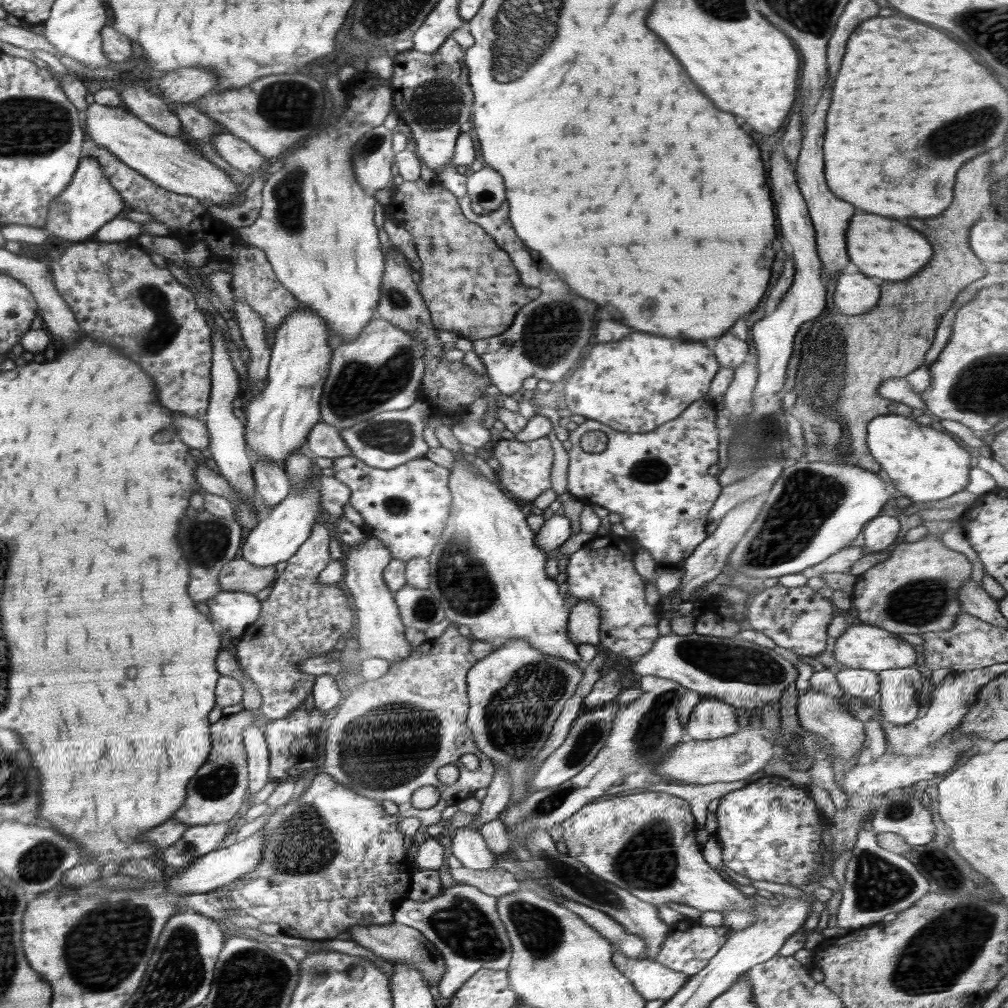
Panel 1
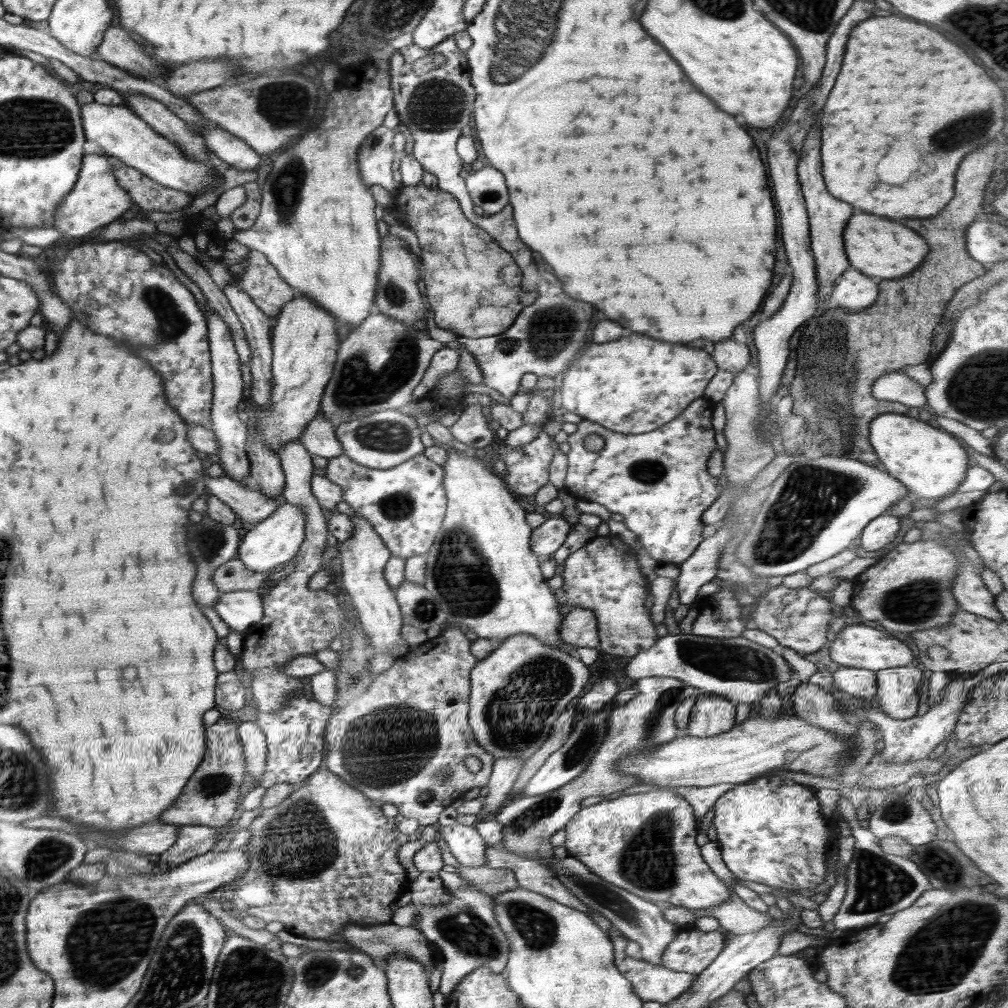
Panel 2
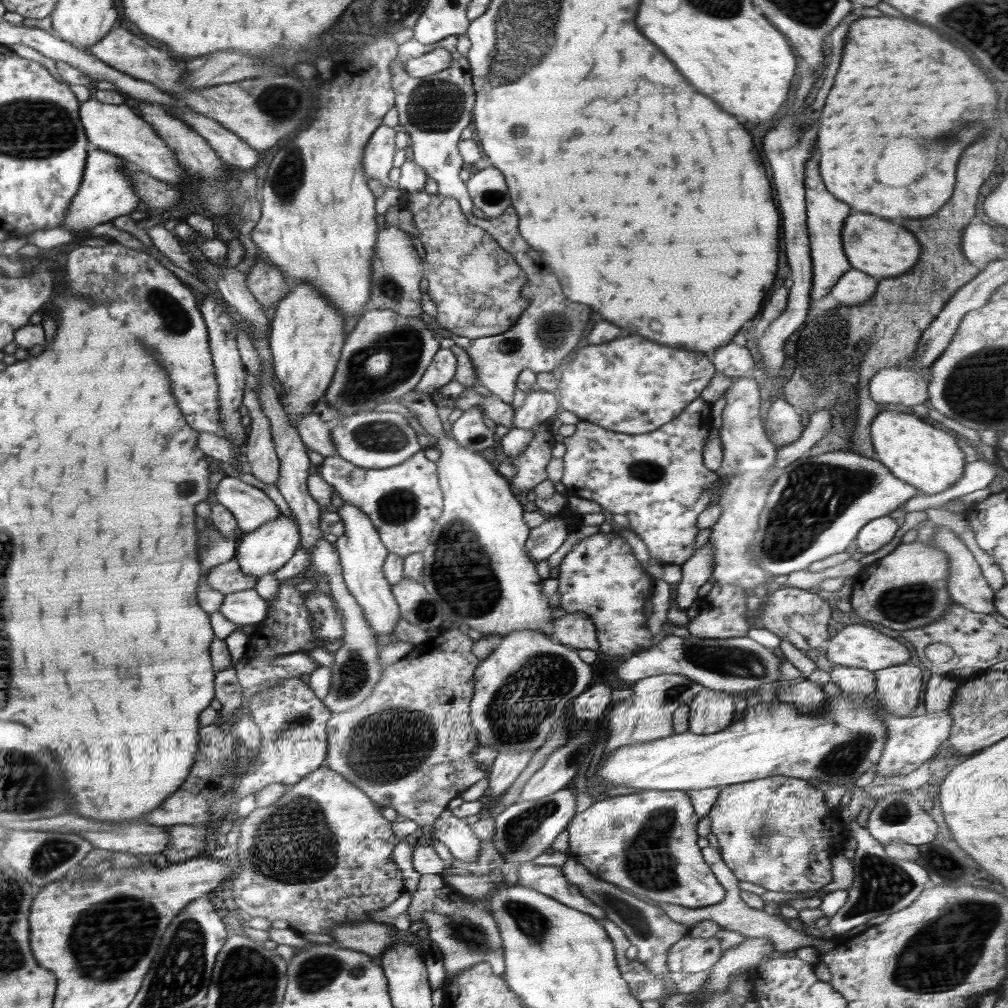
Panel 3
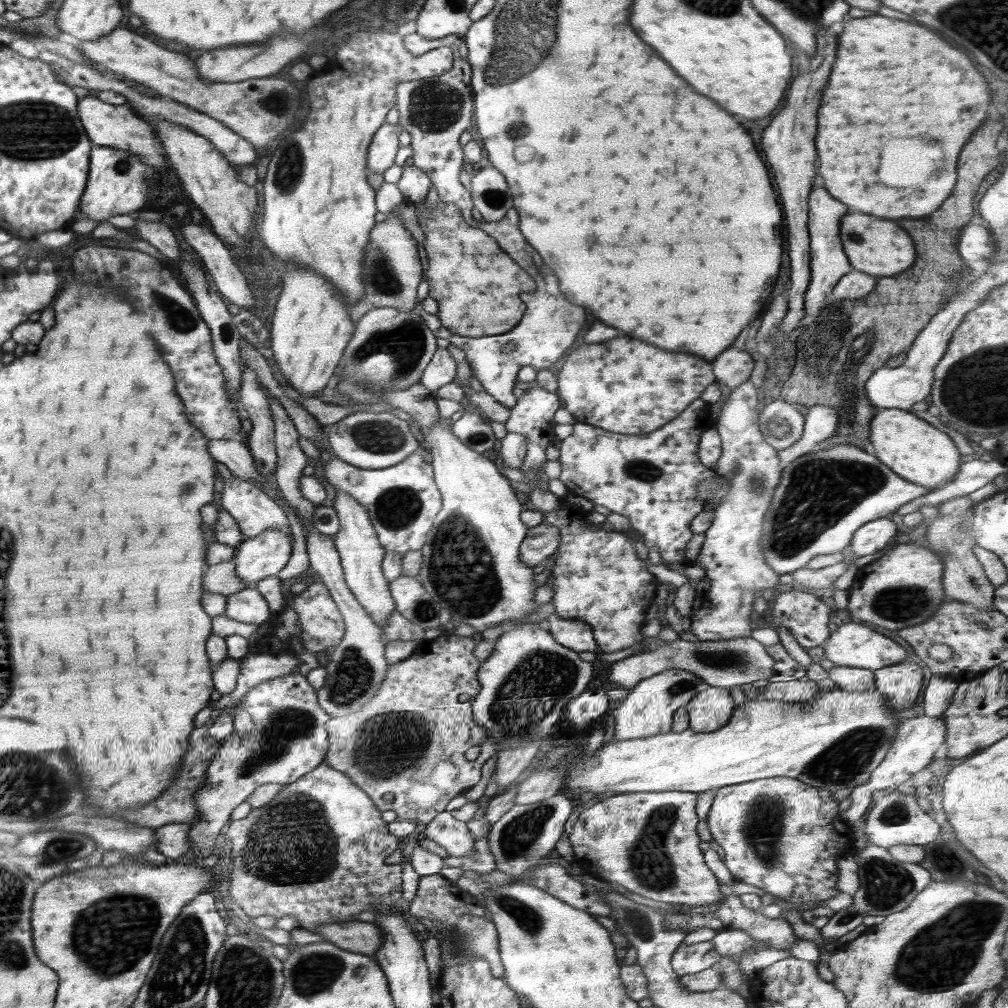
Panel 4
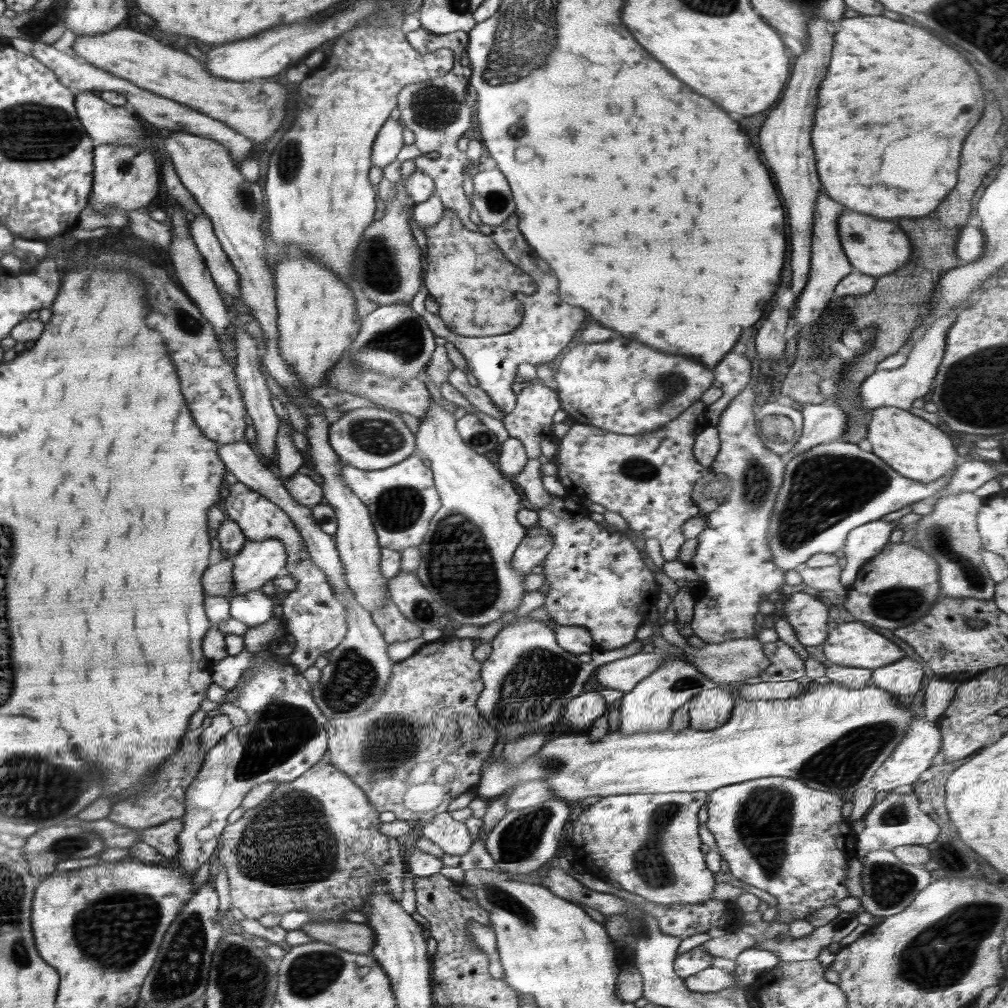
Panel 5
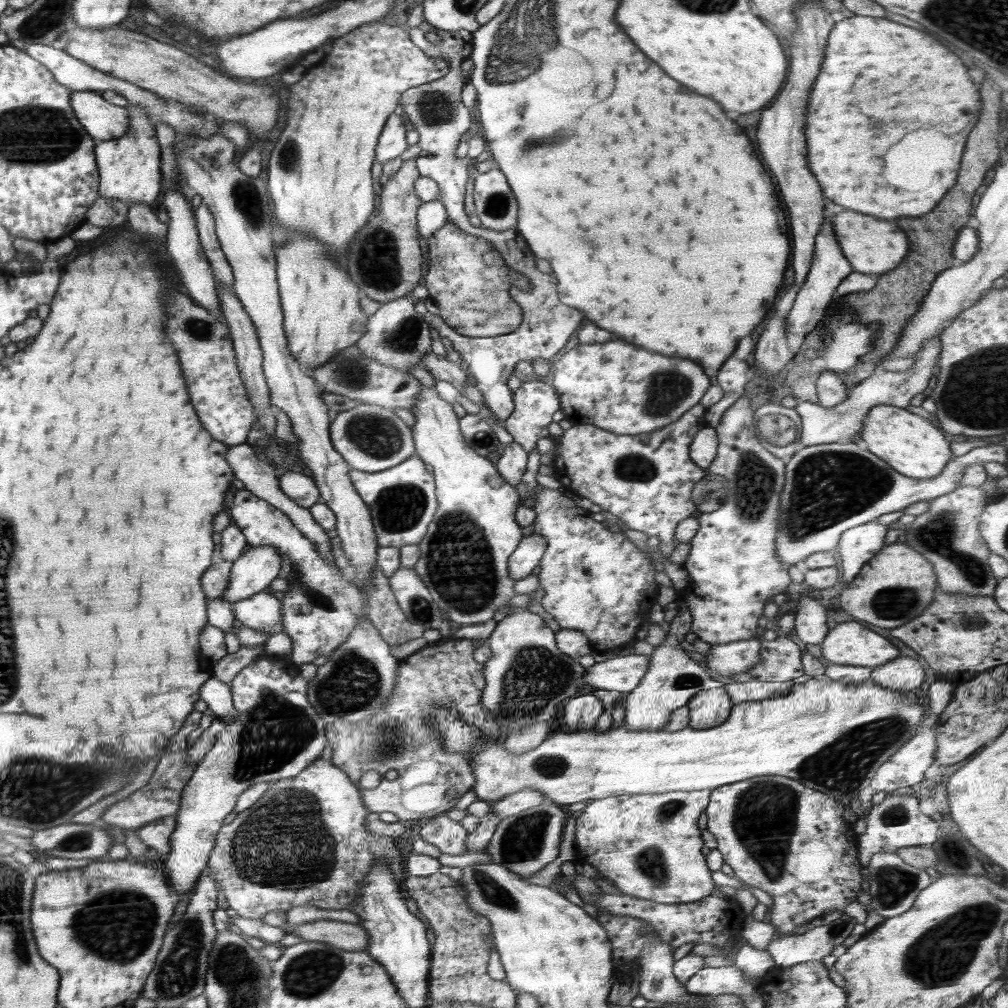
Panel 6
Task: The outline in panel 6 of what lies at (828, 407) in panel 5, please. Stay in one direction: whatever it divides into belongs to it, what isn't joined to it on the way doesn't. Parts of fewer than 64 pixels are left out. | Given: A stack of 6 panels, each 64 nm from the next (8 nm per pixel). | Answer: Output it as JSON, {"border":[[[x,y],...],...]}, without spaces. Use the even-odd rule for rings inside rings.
{"border":[[[940,334],[932,335],[926,343],[912,356],[914,365],[906,371],[882,371],[874,370],[873,373],[863,381],[860,381],[848,396],[840,404],[832,407],[824,407],[820,403],[798,401],[793,408],[801,420],[800,440],[802,448],[816,446],[817,444],[828,444],[831,442],[855,440],[856,435],[861,433],[863,422],[870,408],[876,404],[888,404],[906,409],[914,395],[924,392],[930,384],[930,378],[934,378],[938,369],[938,360],[942,348],[940,345]]]}

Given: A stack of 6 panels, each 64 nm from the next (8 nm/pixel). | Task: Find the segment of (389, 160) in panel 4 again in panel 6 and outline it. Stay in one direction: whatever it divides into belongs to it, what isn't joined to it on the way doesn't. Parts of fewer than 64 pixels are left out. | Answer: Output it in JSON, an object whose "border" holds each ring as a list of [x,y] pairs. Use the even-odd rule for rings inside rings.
{"border":[[[392,113],[384,124],[384,129],[380,134],[374,158],[380,164],[386,164],[388,160],[394,160],[408,148],[406,142],[406,128],[404,128],[403,116]]]}

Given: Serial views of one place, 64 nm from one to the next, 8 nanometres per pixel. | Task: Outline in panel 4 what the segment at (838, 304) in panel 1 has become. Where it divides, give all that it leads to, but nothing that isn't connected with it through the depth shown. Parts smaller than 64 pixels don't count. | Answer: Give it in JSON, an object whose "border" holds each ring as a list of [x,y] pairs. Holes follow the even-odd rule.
{"border":[[[851,269],[836,283],[828,295],[827,305],[840,300],[860,300],[876,288],[877,277]]]}

